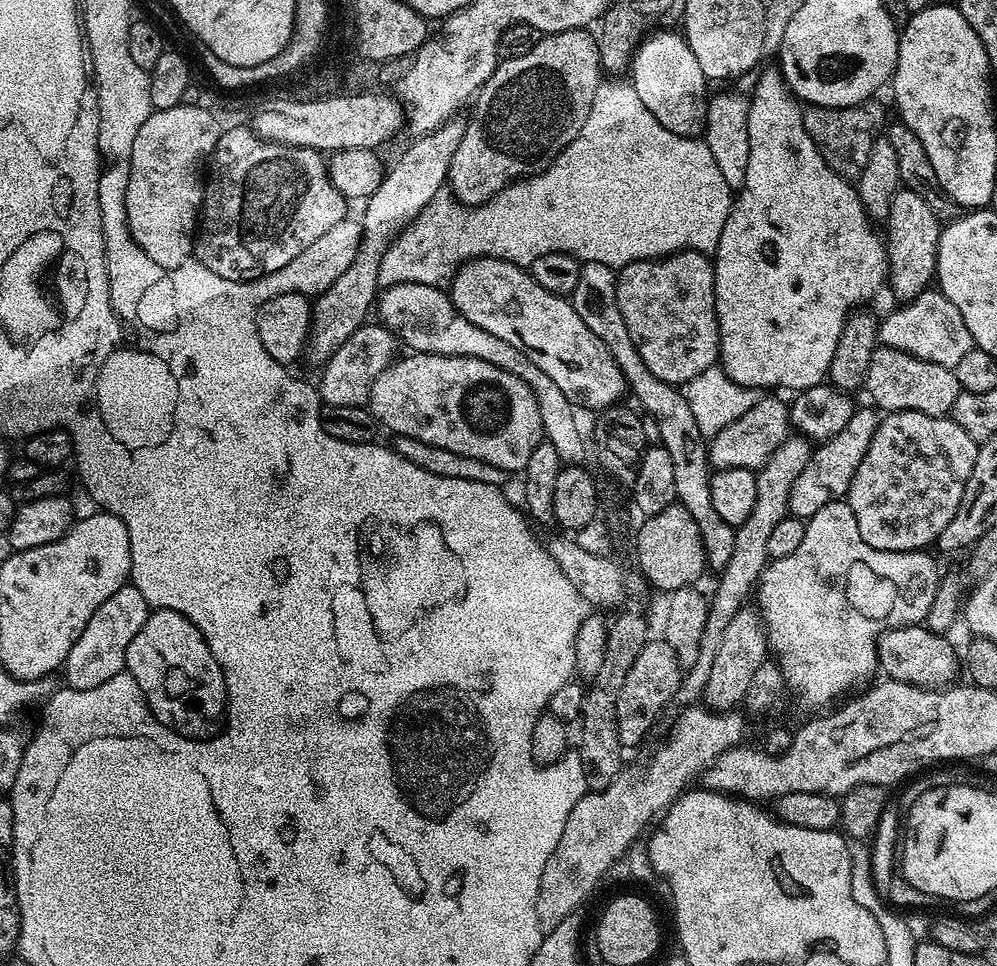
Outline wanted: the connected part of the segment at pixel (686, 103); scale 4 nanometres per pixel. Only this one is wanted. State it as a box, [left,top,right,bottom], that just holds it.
[630,30,710,138]

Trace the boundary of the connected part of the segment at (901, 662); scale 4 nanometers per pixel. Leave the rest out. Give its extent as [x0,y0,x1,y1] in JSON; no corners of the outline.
[877,625,958,690]

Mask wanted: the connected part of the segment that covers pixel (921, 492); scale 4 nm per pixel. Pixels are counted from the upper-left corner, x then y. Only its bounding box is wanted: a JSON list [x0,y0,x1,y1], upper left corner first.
[846,411,978,552]

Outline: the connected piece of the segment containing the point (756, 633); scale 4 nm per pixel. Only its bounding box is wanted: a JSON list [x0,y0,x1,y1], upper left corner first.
[702,607,767,711]

